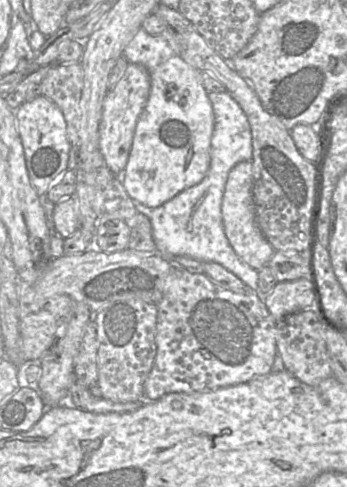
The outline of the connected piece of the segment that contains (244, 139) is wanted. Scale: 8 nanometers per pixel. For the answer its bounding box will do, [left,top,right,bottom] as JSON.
[148,91,258,291]

